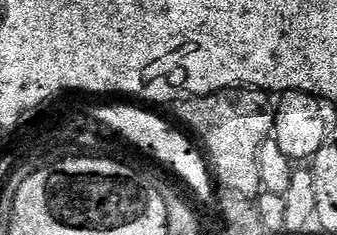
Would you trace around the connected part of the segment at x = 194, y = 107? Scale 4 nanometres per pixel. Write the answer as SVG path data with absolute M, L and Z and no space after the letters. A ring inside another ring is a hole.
M238 87L209 93L206 97L186 97L176 102L175 108L178 119L186 125L184 128L205 144L204 152L216 184L239 196L256 198L262 192L257 166L259 147L274 136L274 98L264 89Z

